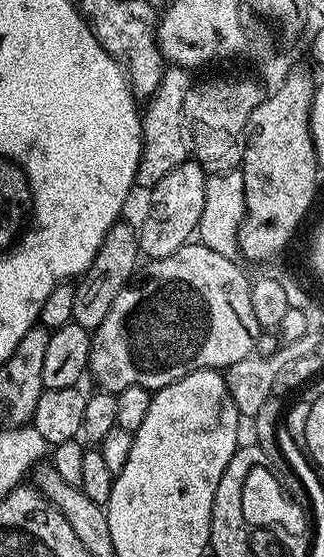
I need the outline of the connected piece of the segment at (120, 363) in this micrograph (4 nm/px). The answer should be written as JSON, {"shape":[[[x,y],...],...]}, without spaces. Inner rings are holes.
{"shape":[[[189,242],[182,245],[180,249],[170,254],[169,257],[153,259],[148,265],[150,265],[148,268],[148,277],[137,288],[135,286],[129,286],[118,294],[118,298],[114,300],[114,306],[110,306],[110,314],[106,314],[106,318],[101,322],[99,328],[95,329],[92,336],[90,372],[91,375],[96,375],[97,380],[100,382],[99,387],[103,391],[115,394],[126,390],[126,386],[142,386],[149,390],[165,388],[182,378],[186,378],[186,374],[197,372],[203,368],[227,370],[232,364],[251,357],[255,353],[256,340],[262,333],[262,329],[258,326],[258,322],[254,318],[254,310],[250,306],[252,286],[249,277],[244,277],[244,272],[239,268],[239,263],[236,260],[222,258],[222,254],[210,250],[206,245],[199,242]]]}

